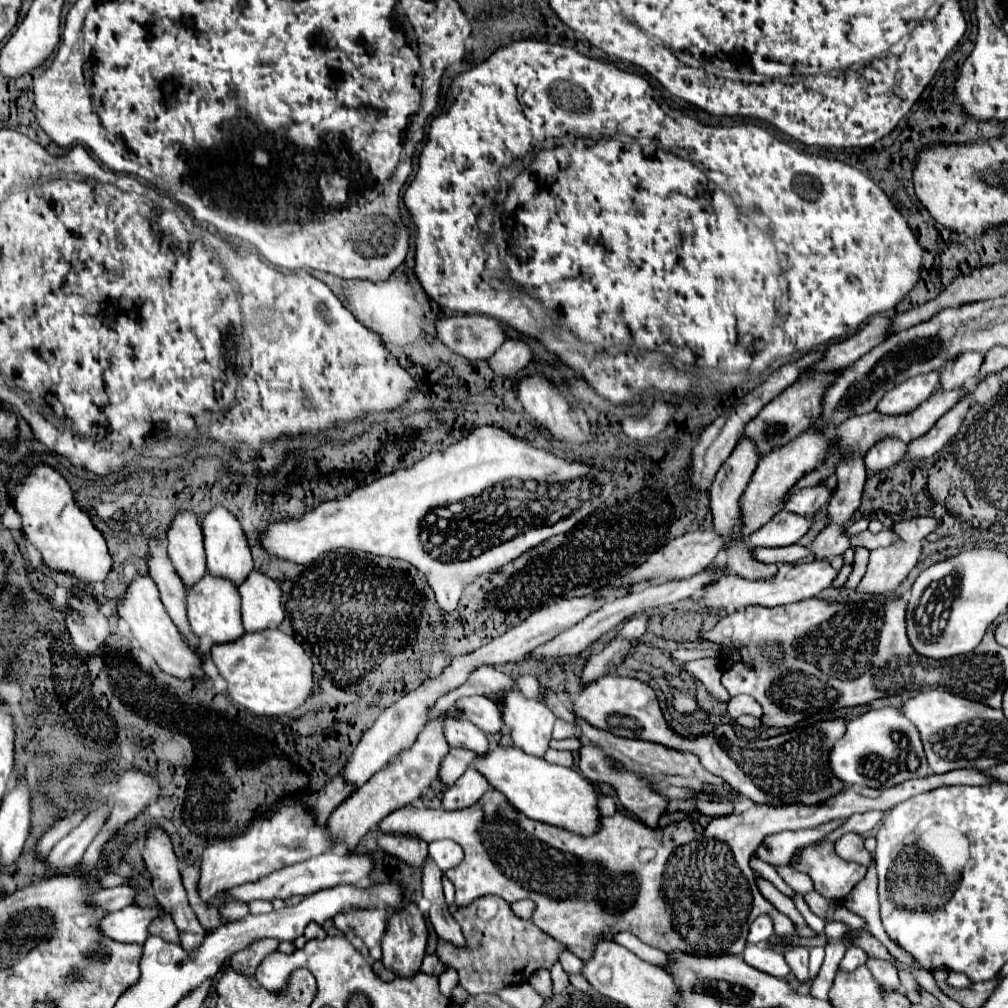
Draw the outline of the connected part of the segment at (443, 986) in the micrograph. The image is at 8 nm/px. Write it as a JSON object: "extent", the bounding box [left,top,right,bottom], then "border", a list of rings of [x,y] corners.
{"extent":[438,967,458,997],"border":[[[448,967],[448,971],[442,973],[438,979],[440,979],[440,991],[442,991],[442,995],[450,997],[450,991],[452,991],[452,989],[456,987],[456,983],[458,983],[458,973],[456,973],[452,967]]]}

